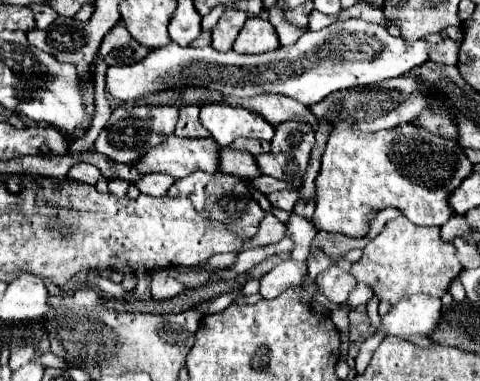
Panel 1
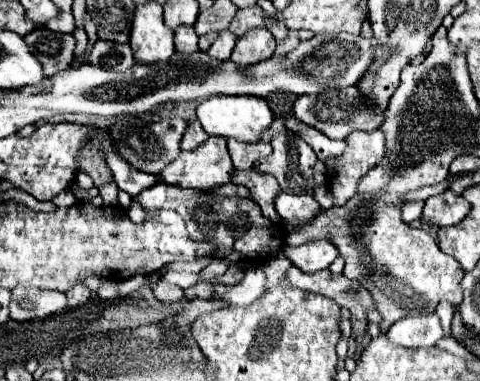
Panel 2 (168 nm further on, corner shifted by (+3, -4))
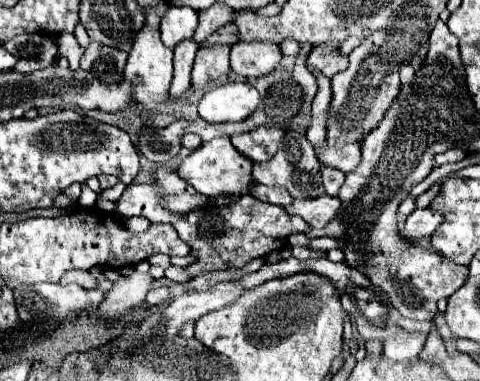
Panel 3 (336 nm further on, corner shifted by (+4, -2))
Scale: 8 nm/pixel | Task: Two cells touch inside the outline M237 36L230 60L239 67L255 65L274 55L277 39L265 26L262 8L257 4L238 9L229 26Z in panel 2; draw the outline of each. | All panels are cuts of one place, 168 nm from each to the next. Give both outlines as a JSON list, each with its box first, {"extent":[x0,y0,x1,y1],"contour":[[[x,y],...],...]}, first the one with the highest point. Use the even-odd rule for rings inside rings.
[{"extent":[229,4,265,38],"contour":[[[254,4],[251,7],[238,9],[230,23],[229,29],[234,32],[234,36],[241,38],[241,35],[244,35],[247,31],[264,26],[265,17],[262,8]]]},{"extent":[230,26,276,67],"contour":[[[267,26],[253,28],[237,38],[230,60],[239,67],[255,65],[274,55],[276,42]]]}]

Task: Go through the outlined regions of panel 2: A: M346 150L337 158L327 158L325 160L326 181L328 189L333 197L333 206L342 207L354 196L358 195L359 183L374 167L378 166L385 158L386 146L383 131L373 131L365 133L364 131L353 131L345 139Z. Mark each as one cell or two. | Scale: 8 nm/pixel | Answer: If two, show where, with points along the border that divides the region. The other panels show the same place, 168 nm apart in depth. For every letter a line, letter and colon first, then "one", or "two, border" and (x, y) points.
A: one

